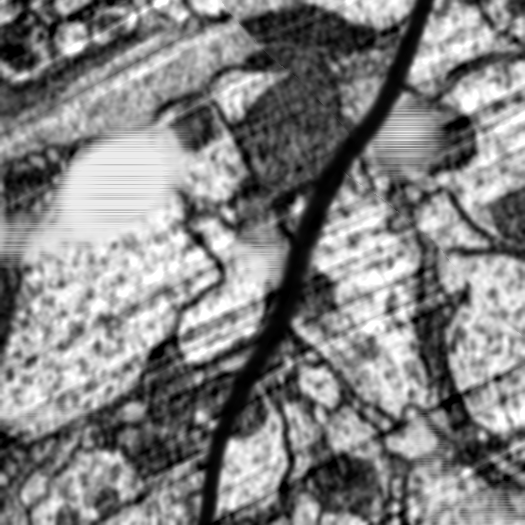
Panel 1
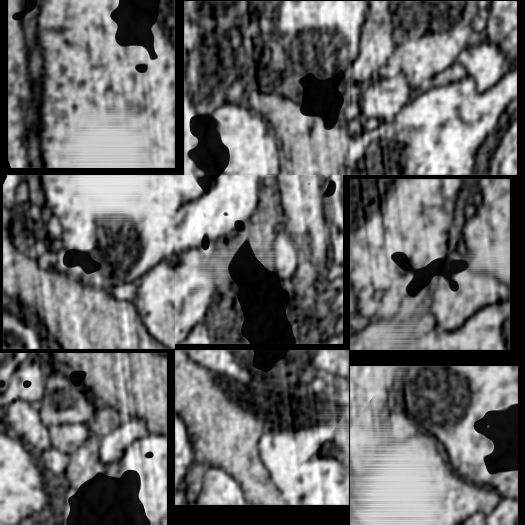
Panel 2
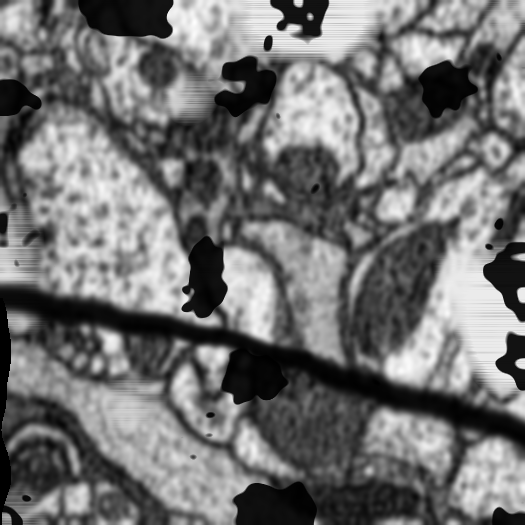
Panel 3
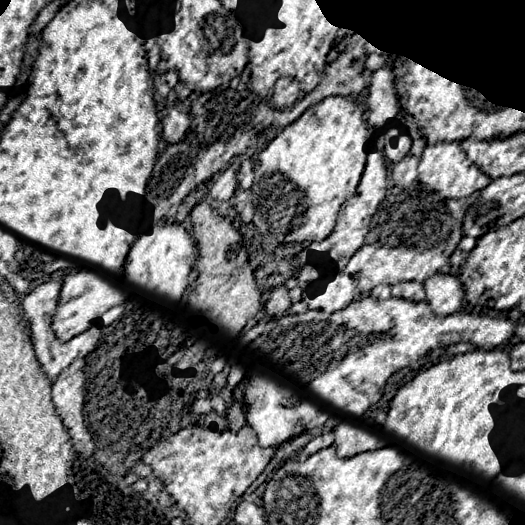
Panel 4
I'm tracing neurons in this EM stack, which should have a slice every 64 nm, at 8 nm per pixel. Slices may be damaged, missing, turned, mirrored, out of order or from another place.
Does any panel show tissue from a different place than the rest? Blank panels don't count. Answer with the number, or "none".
none

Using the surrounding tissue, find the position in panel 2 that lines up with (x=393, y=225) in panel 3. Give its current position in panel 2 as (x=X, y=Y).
(x=378, y=121)

